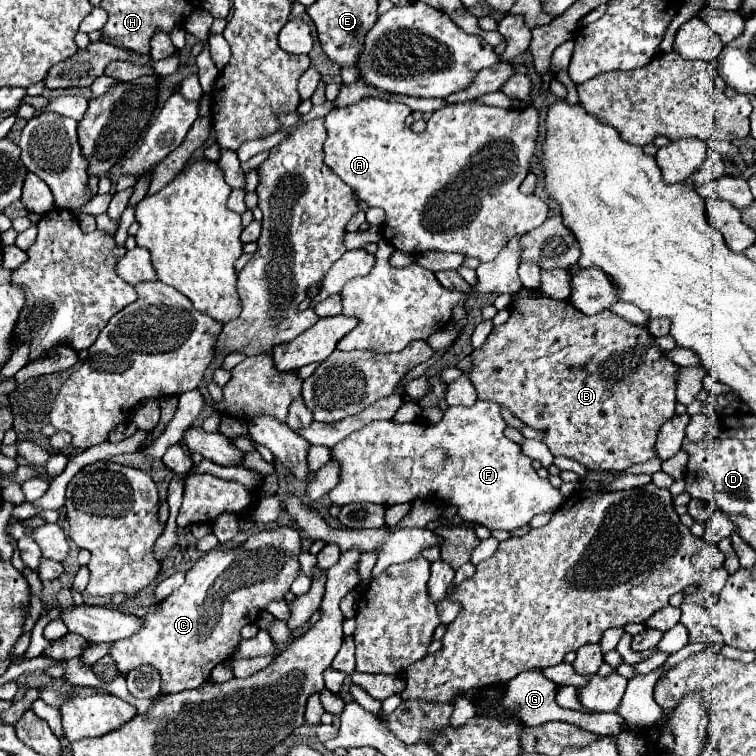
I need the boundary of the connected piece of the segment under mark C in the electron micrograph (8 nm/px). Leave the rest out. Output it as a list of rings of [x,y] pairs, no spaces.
[[[279,525],[257,531],[235,549],[213,549],[205,553],[187,573],[185,583],[175,589],[157,613],[145,615],[145,625],[131,639],[111,647],[111,657],[121,673],[139,665],[153,665],[163,679],[163,693],[179,693],[201,687],[215,665],[233,655],[241,641],[241,629],[255,623],[271,601],[281,601],[299,575],[301,535],[297,529]]]

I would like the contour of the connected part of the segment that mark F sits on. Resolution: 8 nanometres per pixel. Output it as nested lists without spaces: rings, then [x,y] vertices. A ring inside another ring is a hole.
[[[477,401],[471,407],[447,407],[443,419],[435,425],[423,419],[413,423],[397,423],[393,419],[369,423],[331,449],[333,459],[341,463],[341,481],[333,491],[329,491],[329,499],[337,507],[349,503],[374,503],[391,507],[431,495],[437,503],[455,505],[459,509],[459,517],[465,521],[477,521],[489,529],[505,531],[523,527],[539,513],[557,511],[565,497],[547,479],[537,475],[531,465],[533,459],[523,453],[521,445],[509,441],[503,435],[505,427],[507,423],[501,417],[499,405],[491,401]]]

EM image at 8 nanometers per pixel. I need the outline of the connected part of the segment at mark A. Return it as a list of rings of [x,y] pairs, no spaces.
[[[363,97],[347,107],[333,107],[325,117],[325,163],[359,193],[359,199],[387,213],[383,237],[391,241],[395,249],[411,255],[423,251],[451,251],[485,263],[493,261],[511,237],[527,233],[547,219],[547,203],[534,194],[523,195],[519,191],[535,153],[539,127],[537,109],[519,111],[475,105],[471,101],[455,103],[435,111],[421,135],[405,125],[410,113],[405,103]]]

